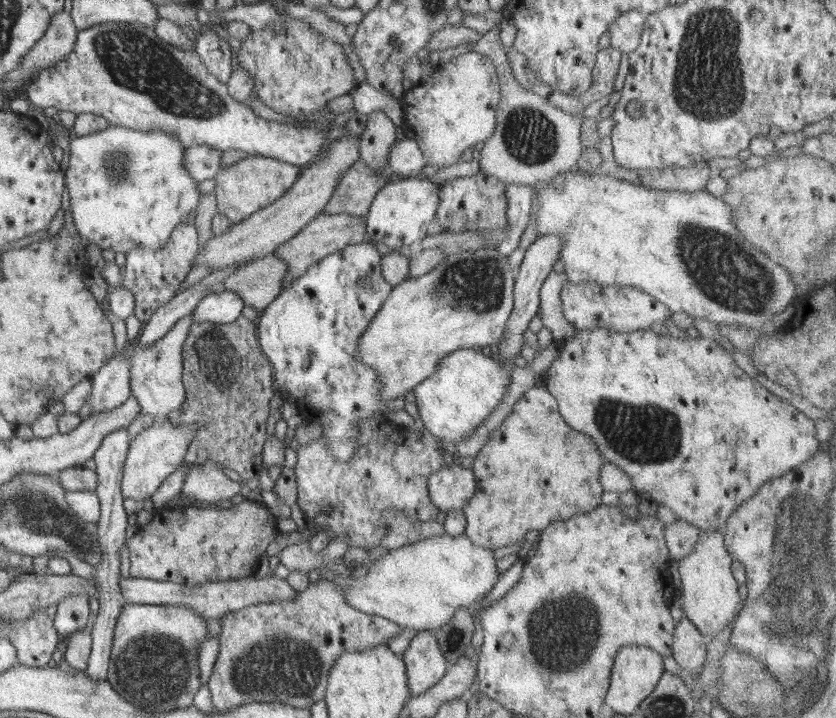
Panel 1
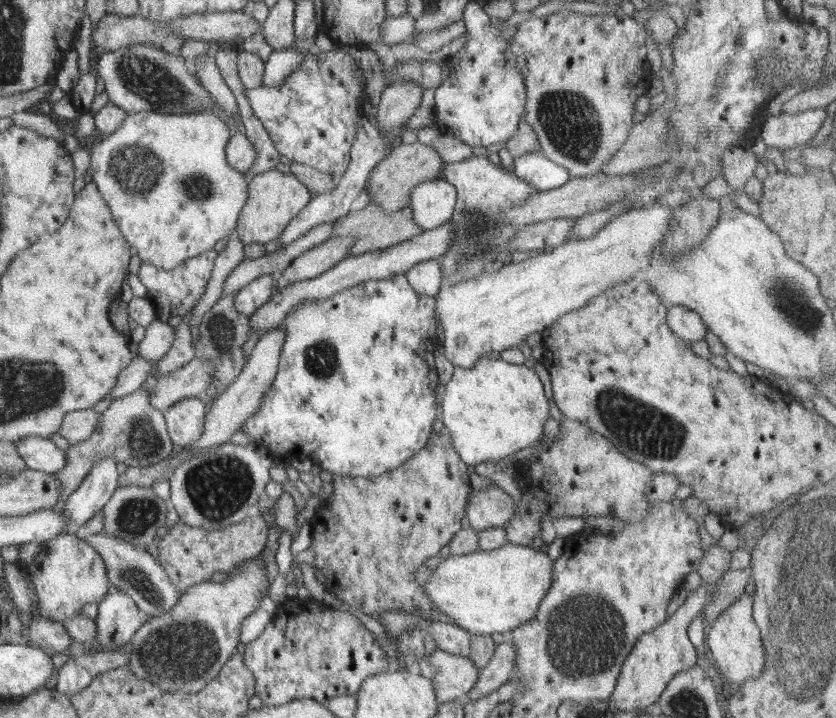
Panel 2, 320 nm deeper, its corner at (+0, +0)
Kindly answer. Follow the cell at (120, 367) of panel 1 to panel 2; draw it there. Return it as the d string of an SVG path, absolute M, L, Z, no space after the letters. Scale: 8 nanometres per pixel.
M161 321L152 322L145 332L144 339L138 346L138 358L159 362L174 343L174 328Z

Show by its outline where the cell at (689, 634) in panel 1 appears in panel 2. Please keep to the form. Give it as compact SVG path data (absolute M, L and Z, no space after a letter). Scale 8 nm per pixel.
M750 565L743 569L726 572L726 575L715 584L715 590L709 592L708 601L700 613L706 626L714 622L733 602L746 594L746 585L751 582L752 570Z

